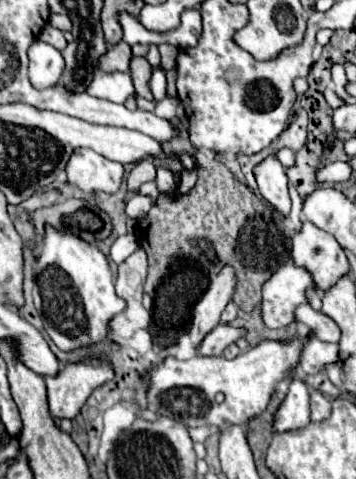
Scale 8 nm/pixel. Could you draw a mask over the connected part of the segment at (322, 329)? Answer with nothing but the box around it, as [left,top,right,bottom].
[296,304,340,342]

